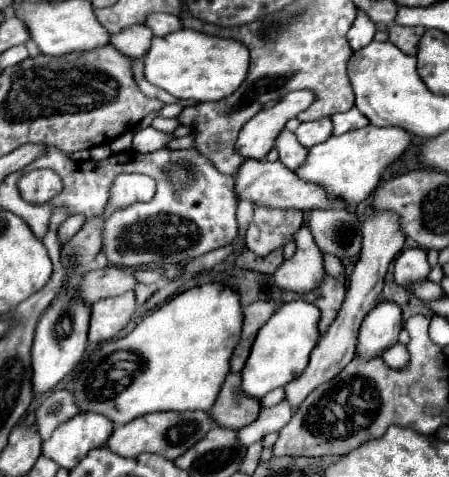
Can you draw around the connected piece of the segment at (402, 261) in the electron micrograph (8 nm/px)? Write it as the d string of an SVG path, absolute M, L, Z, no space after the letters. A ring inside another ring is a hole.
M424 248L404 250L394 262L394 280L402 288L412 286L414 282L428 280L428 274L430 274L430 264Z

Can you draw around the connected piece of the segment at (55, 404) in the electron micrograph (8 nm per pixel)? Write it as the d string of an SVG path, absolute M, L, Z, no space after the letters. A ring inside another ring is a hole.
M56 390L38 406L36 424L42 438L48 438L58 424L64 424L80 412L72 400L70 390Z

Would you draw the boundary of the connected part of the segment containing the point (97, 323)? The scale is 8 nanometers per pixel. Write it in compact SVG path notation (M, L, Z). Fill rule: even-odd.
M126 292L122 296L108 300L98 300L96 304L92 304L88 342L104 342L116 338L118 332L126 328L134 312L136 312L134 292Z

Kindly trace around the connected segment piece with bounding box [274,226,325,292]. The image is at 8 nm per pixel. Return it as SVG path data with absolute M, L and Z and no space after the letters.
M305 226L300 228L300 232L296 232L294 240L298 244L298 250L292 258L284 260L276 268L274 280L280 288L306 292L316 288L316 284L320 284L324 278L323 254Z

